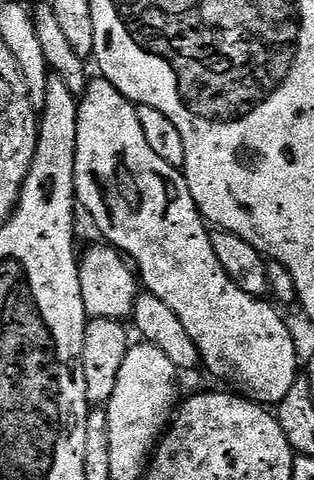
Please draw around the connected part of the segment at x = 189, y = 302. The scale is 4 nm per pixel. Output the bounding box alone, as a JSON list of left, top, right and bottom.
[74,78,298,404]

